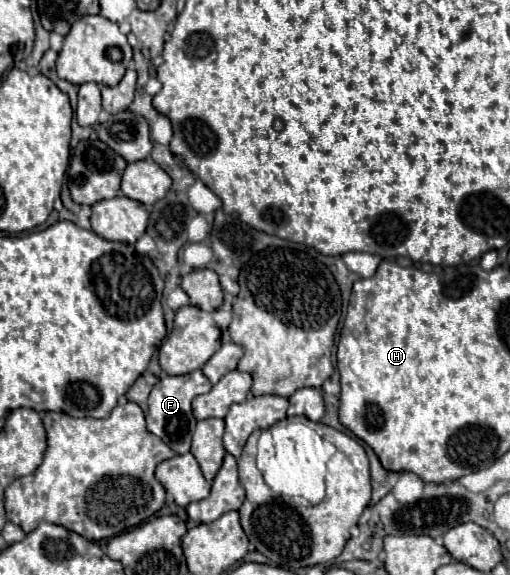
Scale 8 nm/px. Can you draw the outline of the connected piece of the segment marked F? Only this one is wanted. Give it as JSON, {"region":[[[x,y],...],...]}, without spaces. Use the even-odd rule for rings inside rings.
{"region":[[[201,370],[183,374],[183,376],[169,376],[163,374],[161,380],[153,386],[149,394],[149,410],[147,410],[147,430],[159,436],[173,452],[185,454],[191,448],[191,436],[195,430],[195,416],[191,412],[191,400],[199,394],[205,394],[211,390],[209,378]]]}

